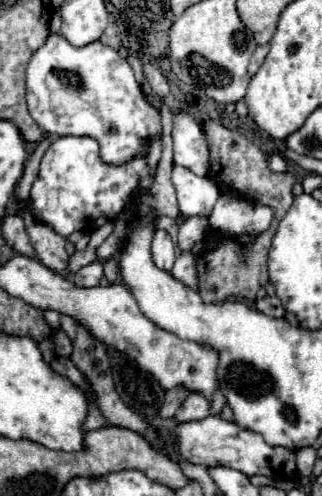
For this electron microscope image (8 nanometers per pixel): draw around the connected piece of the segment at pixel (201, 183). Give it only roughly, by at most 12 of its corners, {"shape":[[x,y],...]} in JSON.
{"shape":[[175,166],[183,220],[211,216],[221,192],[209,178]]}

